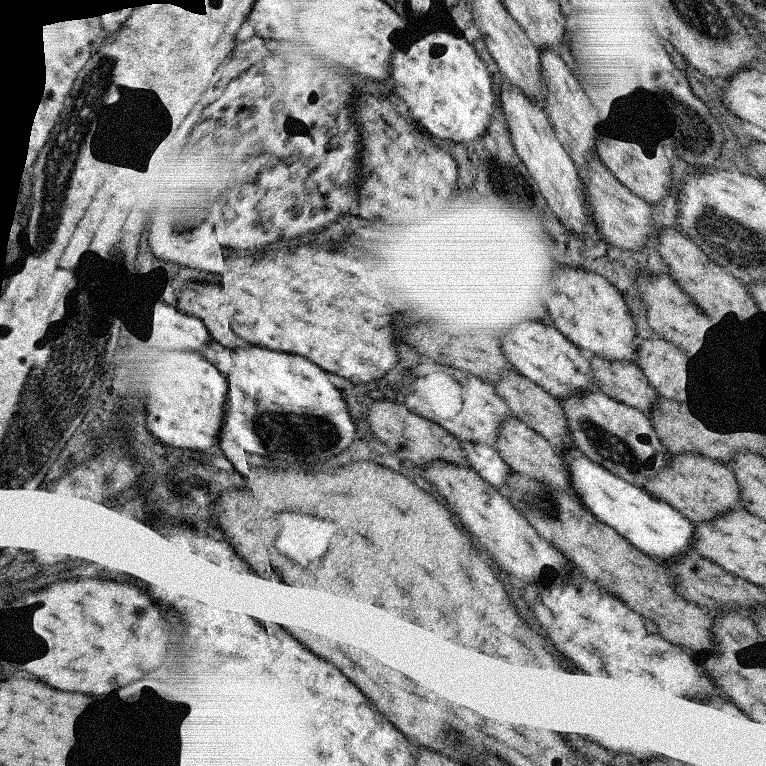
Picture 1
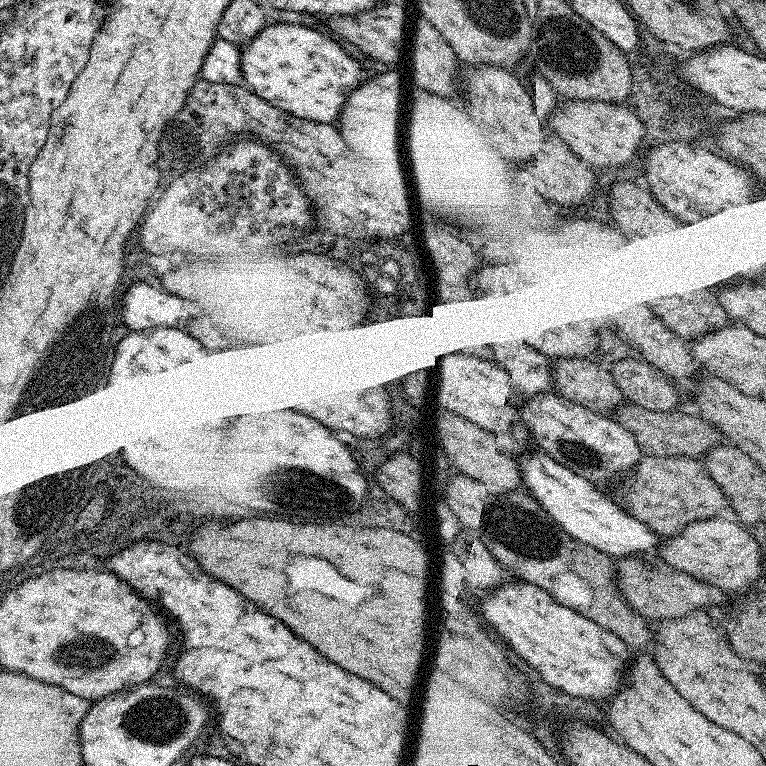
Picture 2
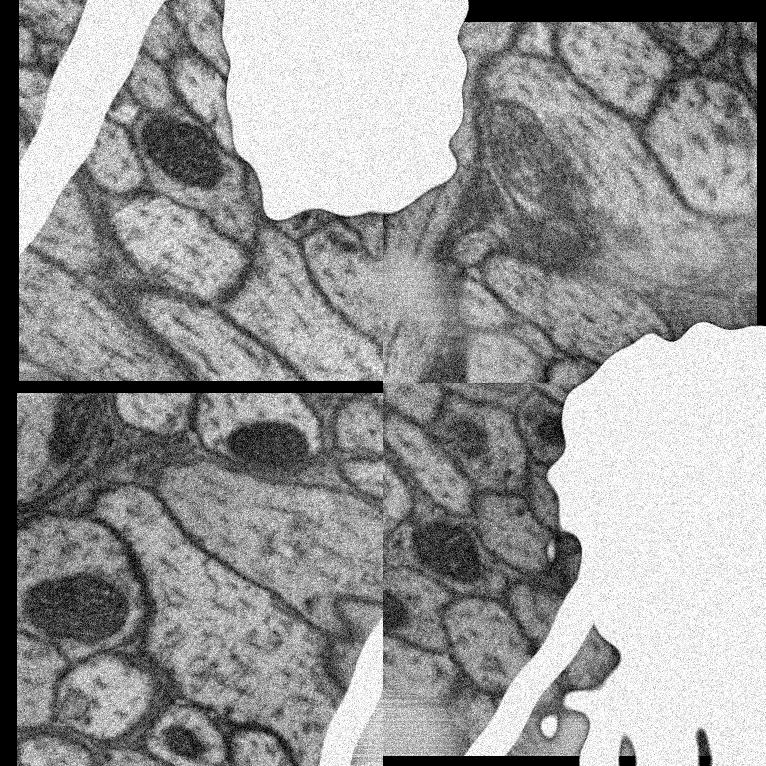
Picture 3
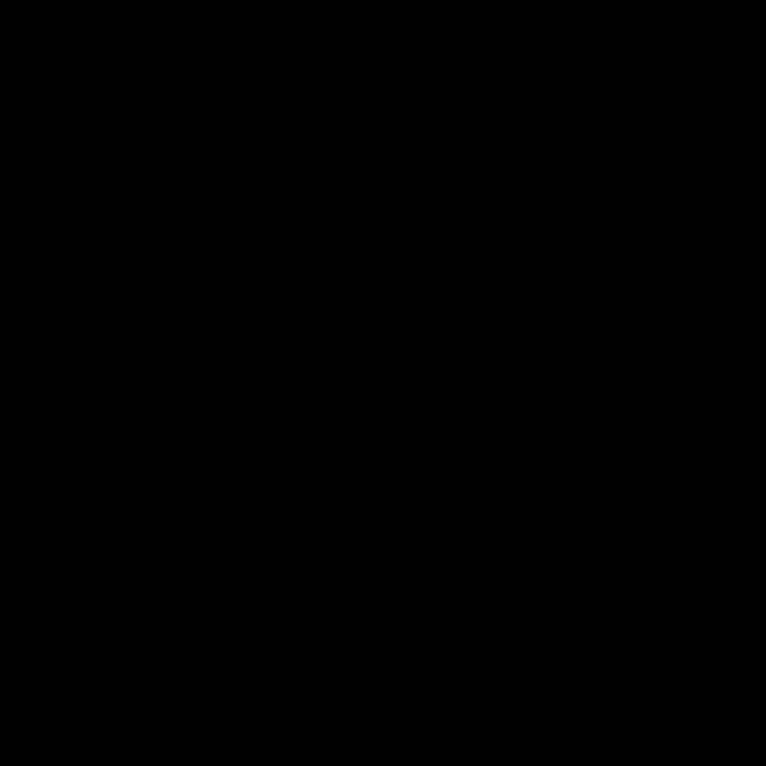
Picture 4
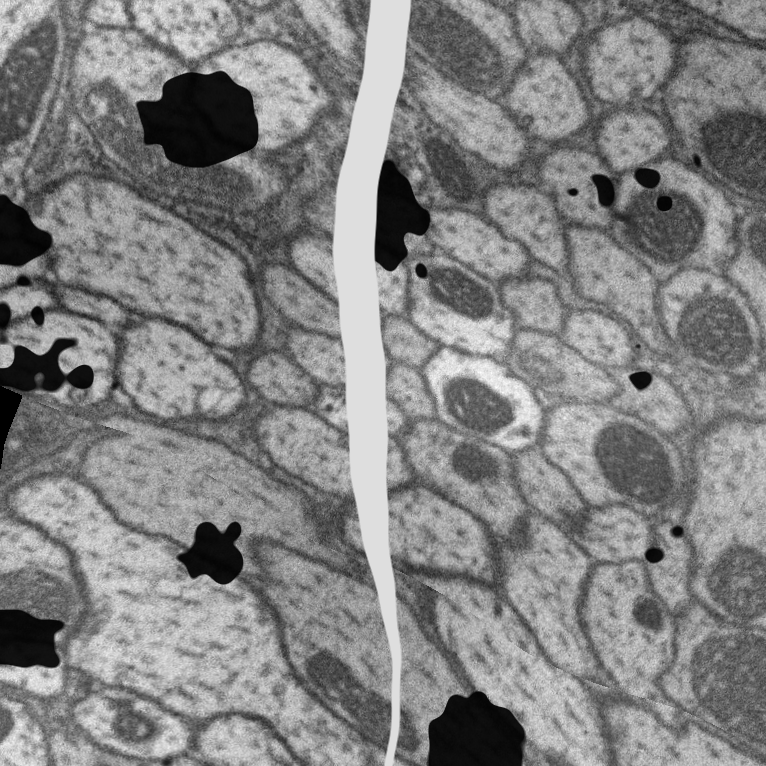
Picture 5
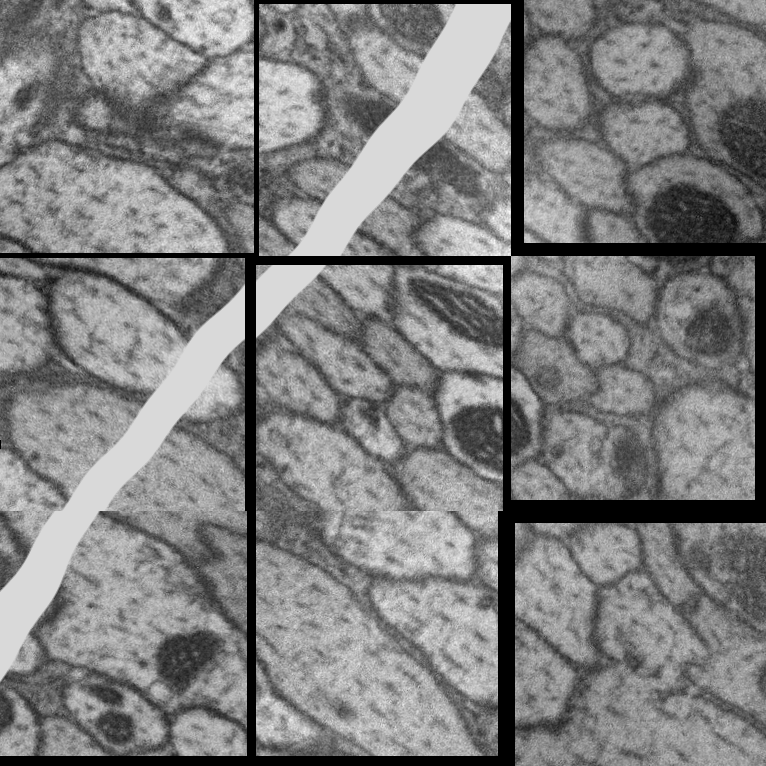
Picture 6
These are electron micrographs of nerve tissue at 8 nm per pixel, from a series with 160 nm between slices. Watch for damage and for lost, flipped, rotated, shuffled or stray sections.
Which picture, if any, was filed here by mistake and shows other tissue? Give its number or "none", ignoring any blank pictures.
none

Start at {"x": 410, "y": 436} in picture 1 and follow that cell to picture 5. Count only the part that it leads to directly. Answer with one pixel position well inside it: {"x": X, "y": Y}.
{"x": 272, "y": 374}

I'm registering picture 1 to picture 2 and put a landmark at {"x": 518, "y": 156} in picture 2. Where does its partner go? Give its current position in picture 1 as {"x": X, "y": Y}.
{"x": 552, "y": 116}

